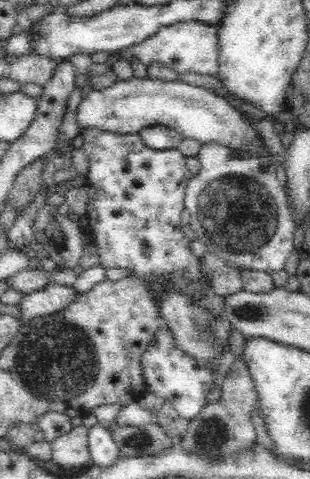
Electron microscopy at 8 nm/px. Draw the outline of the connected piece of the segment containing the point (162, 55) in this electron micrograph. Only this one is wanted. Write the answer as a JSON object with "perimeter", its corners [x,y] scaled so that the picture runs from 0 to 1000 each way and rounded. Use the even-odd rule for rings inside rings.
{"perimeter":[[[613,42],[613,46],[568,46],[568,50],[516,58],[497,75],[452,88],[452,92],[406,100],[390,109],[358,111],[358,125],[374,129],[387,121],[403,121],[423,132],[426,121],[439,121],[471,138],[484,127],[516,127],[577,154],[626,150],[626,154],[694,159],[706,115],[703,88],[703,65],[687,54],[658,52],[623,42]]]}

